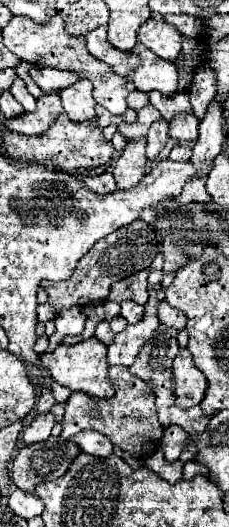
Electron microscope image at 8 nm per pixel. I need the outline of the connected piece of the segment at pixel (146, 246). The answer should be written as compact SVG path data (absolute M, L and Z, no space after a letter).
M136 220L134 224L112 232L110 236L106 236L106 240L98 240L98 244L94 244L94 248L86 256L82 256L82 260L78 262L78 266L74 268L74 272L68 280L64 280L64 282L48 282L46 280L40 286L46 290L48 304L54 310L86 306L86 304L92 304L98 300L106 300L110 286L114 282L122 280L138 270L148 268L156 254L158 254L156 232L146 222Z

